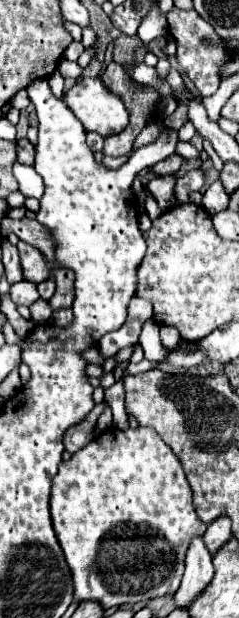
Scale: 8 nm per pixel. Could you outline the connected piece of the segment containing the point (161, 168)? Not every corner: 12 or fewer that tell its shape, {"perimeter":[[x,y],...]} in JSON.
{"perimeter":[[180,154],[150,168],[154,176],[174,174],[184,162]]}

